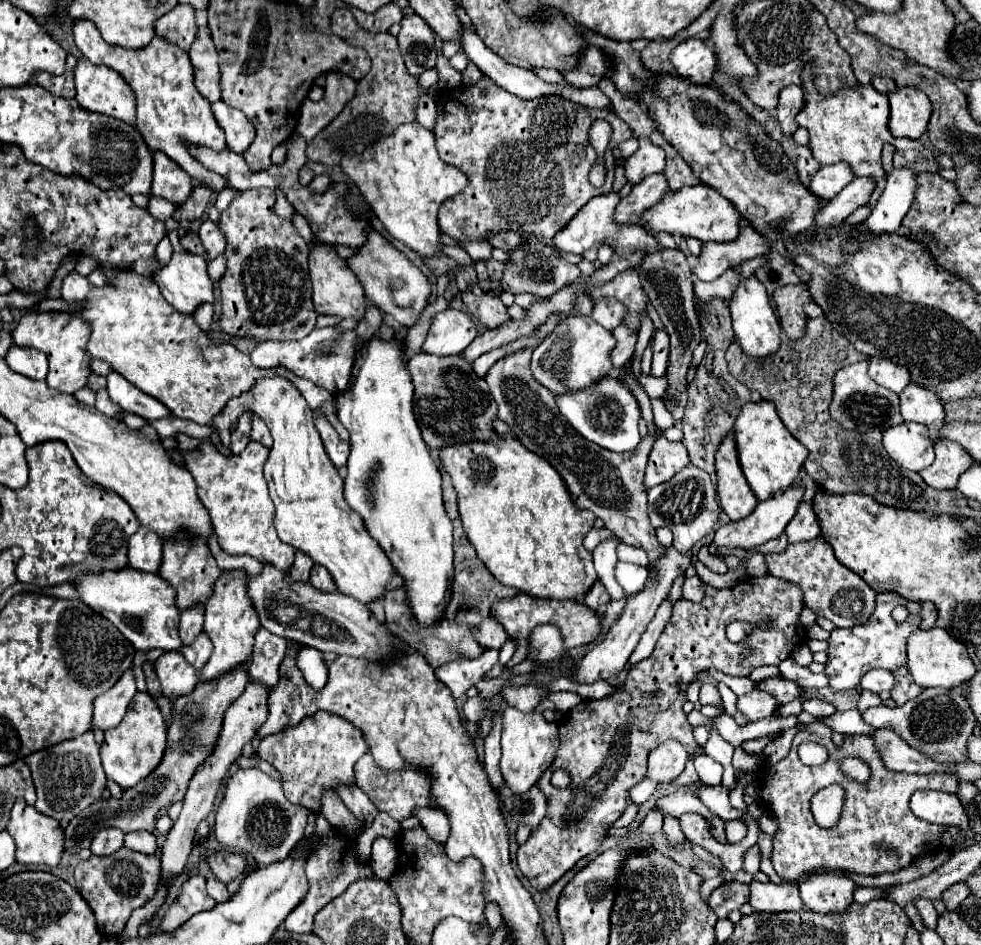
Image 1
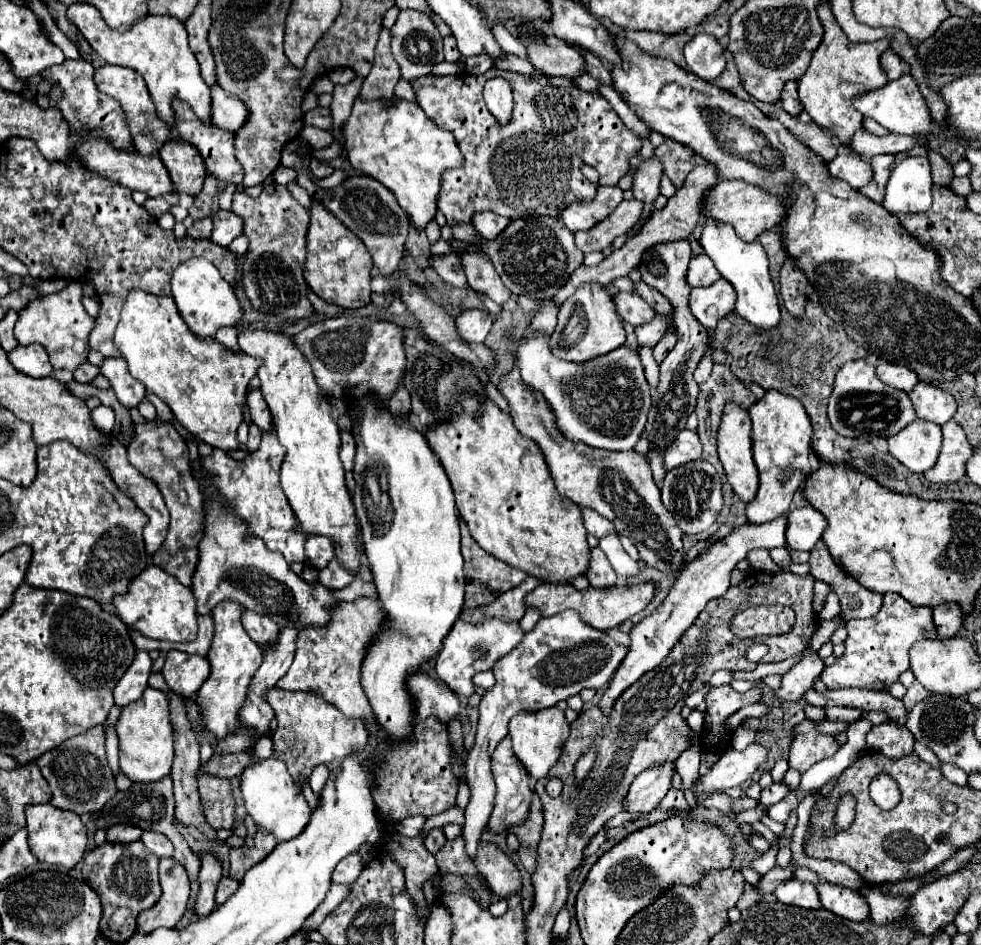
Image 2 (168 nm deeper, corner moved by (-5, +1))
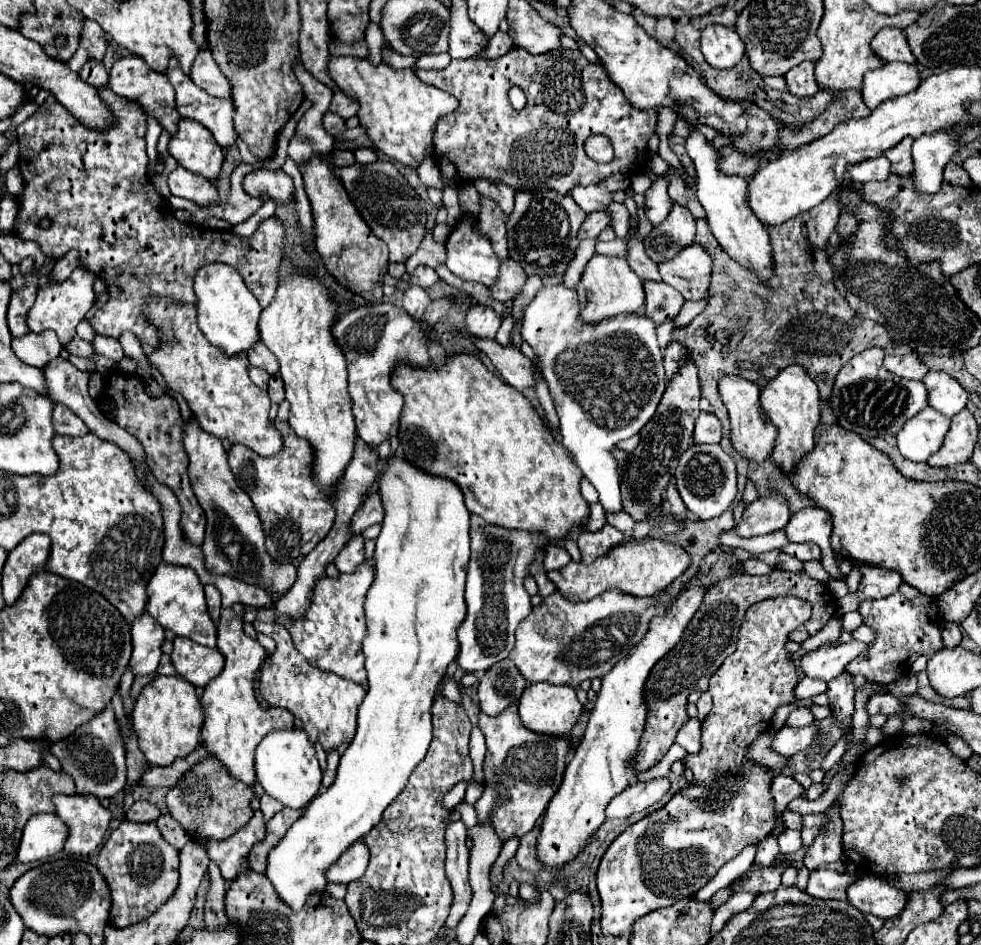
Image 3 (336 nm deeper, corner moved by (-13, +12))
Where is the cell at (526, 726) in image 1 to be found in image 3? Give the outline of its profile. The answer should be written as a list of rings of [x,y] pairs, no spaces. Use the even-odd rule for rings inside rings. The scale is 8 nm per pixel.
[[[551,683],[527,685],[517,707],[519,707],[521,721],[527,723],[527,729],[547,733],[547,735],[569,735],[583,711],[583,705],[579,703],[575,689],[565,687],[565,685],[551,685]]]

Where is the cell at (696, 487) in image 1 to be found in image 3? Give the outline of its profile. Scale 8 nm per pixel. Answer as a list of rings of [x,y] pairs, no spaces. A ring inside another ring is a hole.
[[[693,445],[689,447],[675,471],[677,479],[677,491],[687,505],[687,509],[701,521],[719,517],[735,499],[737,495],[737,473],[735,473],[735,461],[731,455],[727,455],[721,445]]]

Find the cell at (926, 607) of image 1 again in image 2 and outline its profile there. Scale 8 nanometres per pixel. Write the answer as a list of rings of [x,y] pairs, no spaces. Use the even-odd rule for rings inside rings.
[[[941,604],[941,606],[933,608],[933,622],[935,622],[939,638],[951,638],[959,632],[959,628],[963,624],[963,616],[961,616],[959,606]]]

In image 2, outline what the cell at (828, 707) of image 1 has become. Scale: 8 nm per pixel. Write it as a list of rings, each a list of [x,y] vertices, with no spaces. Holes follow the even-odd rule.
[[[827,706],[825,714],[829,720],[841,720],[841,722],[855,722],[863,716],[863,712],[859,708],[847,708],[847,706]]]

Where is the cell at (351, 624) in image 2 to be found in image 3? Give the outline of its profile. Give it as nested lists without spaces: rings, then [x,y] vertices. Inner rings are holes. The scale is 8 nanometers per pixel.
[[[369,563],[359,565],[353,573],[339,573],[337,579],[317,579],[313,587],[311,605],[301,619],[291,619],[287,615],[279,617],[279,623],[291,633],[295,647],[305,657],[315,657],[313,665],[337,673],[339,677],[351,679],[355,683],[365,683],[365,655],[361,651],[361,641],[367,635],[365,625],[365,595],[373,583],[373,567]]]

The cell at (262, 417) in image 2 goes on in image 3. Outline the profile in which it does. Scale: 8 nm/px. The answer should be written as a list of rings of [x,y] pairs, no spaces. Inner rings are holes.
[[[249,367],[249,377],[251,377],[251,381],[253,381],[257,387],[267,389],[267,383],[269,383],[269,373],[267,373],[267,371],[257,369],[257,367]]]

